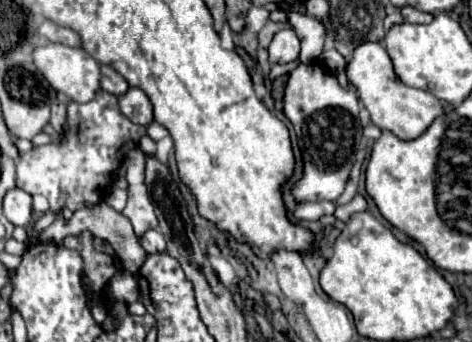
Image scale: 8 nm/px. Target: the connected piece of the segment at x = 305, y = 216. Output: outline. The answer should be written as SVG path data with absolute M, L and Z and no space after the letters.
M303 202L303 204L297 204L297 208L293 210L293 216L297 220L315 222L323 214L333 214L333 210L335 210L333 202Z

